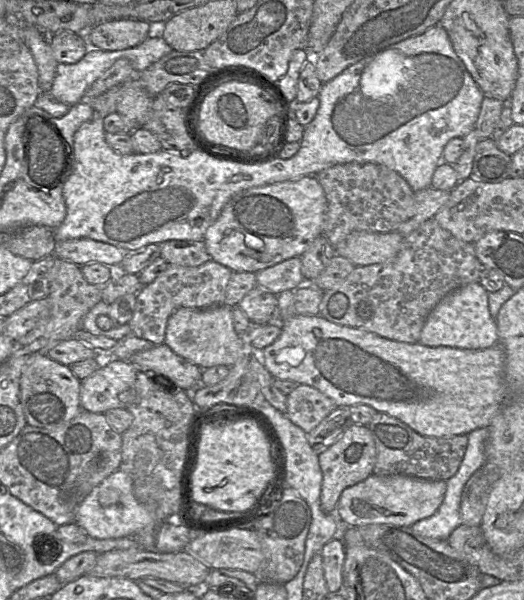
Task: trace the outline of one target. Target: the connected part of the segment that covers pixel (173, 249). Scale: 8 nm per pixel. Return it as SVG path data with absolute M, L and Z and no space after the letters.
M170 240L159 244L161 257L169 264L198 267L211 260L204 241Z

